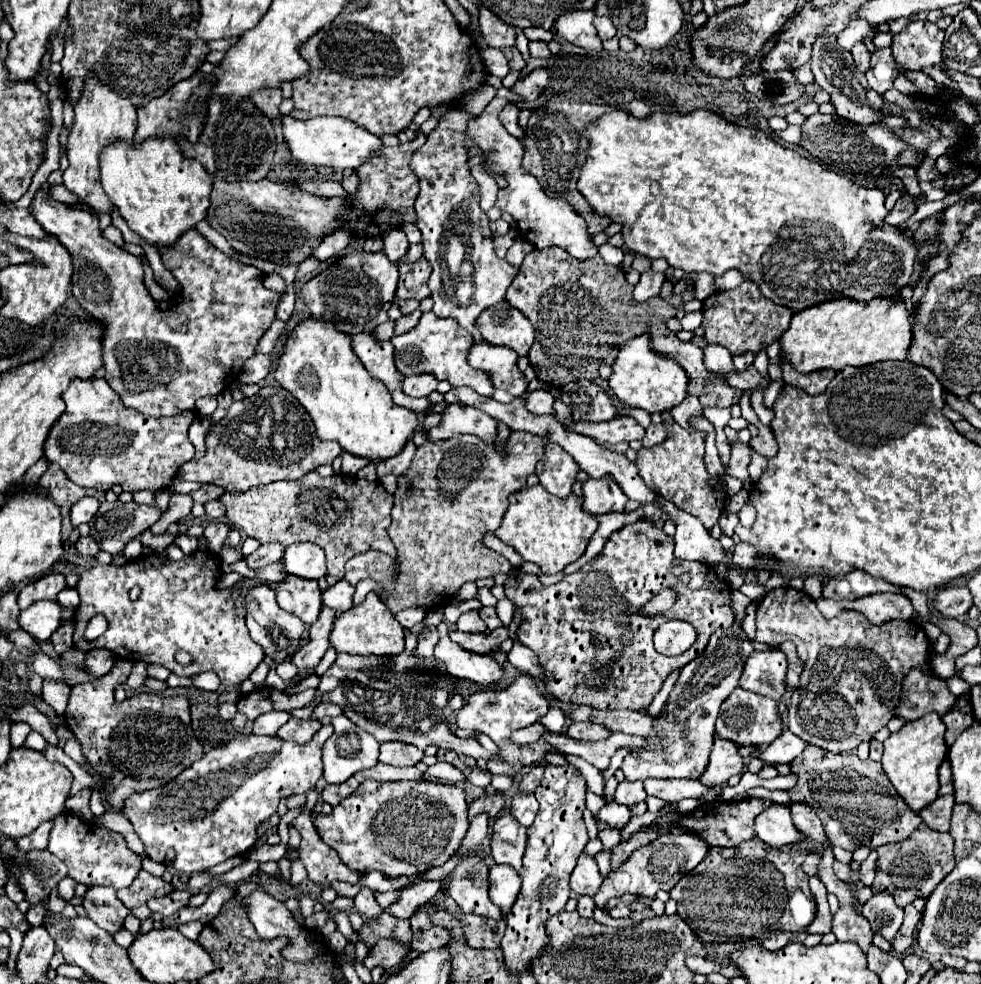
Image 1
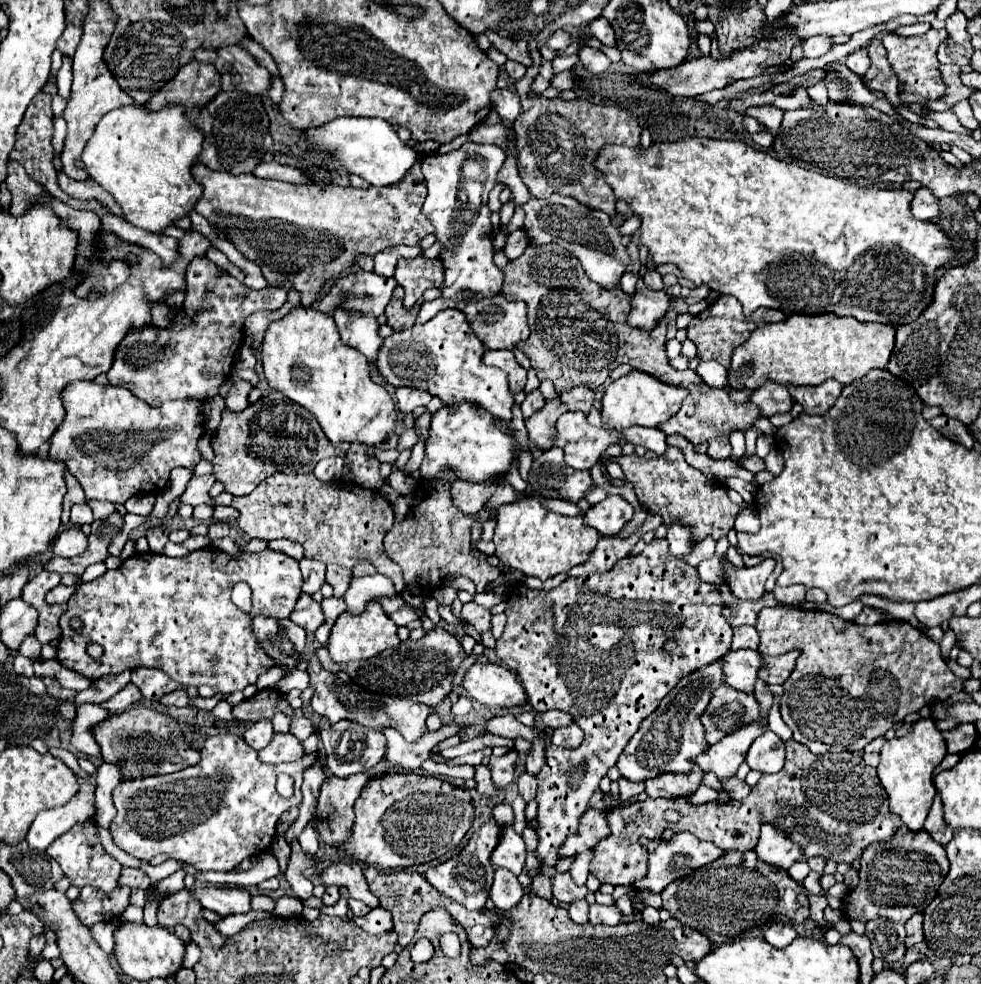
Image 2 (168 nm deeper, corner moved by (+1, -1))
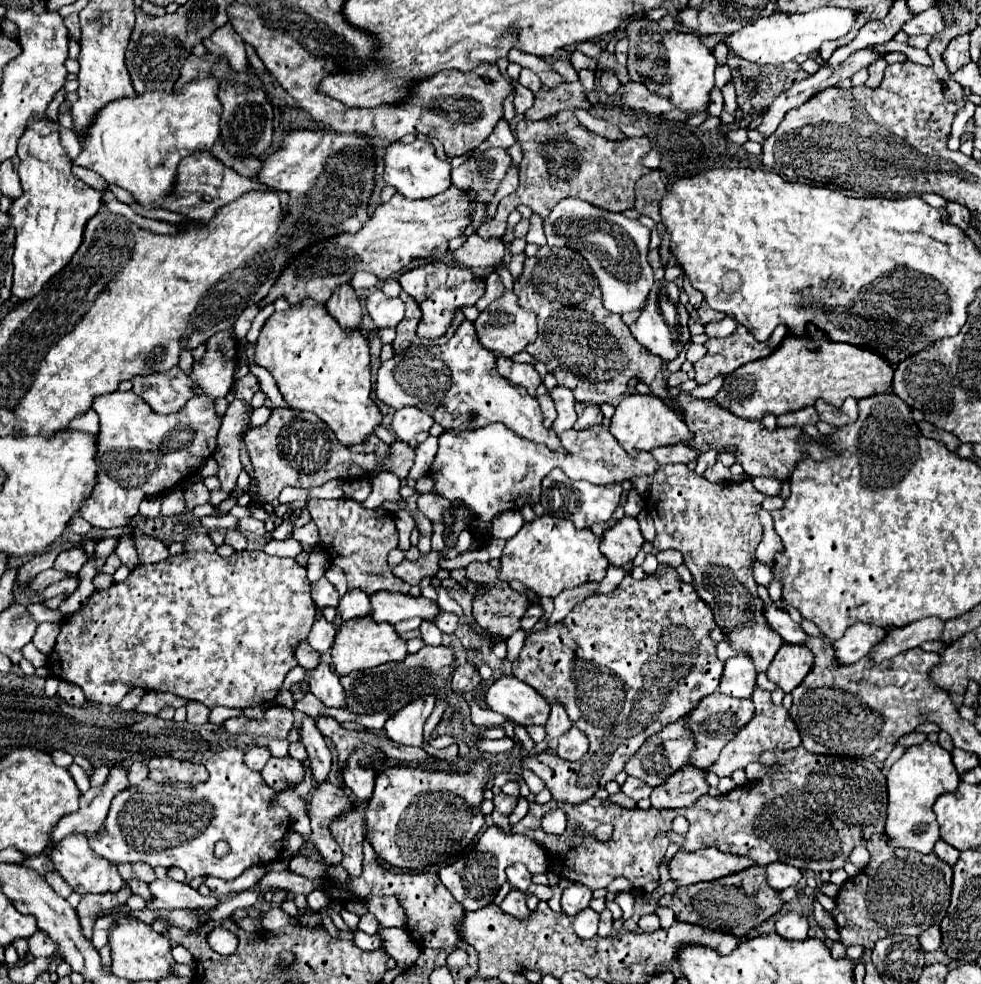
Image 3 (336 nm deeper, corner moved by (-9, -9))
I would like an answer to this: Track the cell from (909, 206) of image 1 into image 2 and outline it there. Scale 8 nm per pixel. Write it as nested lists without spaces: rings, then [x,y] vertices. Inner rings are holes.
[[[925,187],[919,189],[913,199],[913,215],[917,219],[937,219],[939,213],[941,213],[939,199],[935,199]]]

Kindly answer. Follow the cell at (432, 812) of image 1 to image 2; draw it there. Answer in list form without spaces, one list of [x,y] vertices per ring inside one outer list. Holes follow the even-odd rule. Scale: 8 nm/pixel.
[[[383,773],[363,787],[355,801],[355,825],[341,851],[355,861],[377,865],[381,869],[413,867],[431,863],[449,851],[469,831],[475,819],[473,801],[467,789],[455,787],[437,777],[415,773]]]

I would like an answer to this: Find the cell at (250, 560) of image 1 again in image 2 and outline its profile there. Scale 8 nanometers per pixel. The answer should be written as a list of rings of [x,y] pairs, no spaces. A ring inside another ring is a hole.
[[[275,539],[275,541],[269,541],[269,549],[281,549],[281,553],[301,561],[303,559],[303,549],[297,541],[291,541],[291,539]]]

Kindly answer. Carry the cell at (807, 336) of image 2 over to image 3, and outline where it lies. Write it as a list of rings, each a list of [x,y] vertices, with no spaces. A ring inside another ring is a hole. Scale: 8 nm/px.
[[[815,327],[807,329],[815,349],[809,349],[803,337],[787,335],[779,349],[775,349],[769,357],[741,365],[731,375],[727,375],[725,385],[721,393],[717,393],[715,401],[725,409],[729,407],[731,413],[743,419],[761,419],[765,413],[779,415],[795,411],[813,405],[817,399],[839,407],[847,397],[863,399],[875,393],[885,393],[891,387],[893,363],[885,361],[879,353],[861,349],[857,345],[831,341]]]

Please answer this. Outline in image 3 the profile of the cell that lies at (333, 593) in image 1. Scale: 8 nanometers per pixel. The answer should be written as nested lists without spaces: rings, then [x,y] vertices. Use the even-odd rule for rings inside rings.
[[[379,591],[373,593],[371,597],[371,617],[375,623],[387,621],[391,625],[411,619],[411,617],[421,617],[421,619],[433,619],[439,611],[435,601],[429,601],[425,597],[413,597],[413,595],[403,595],[403,593],[391,593],[391,591]]]

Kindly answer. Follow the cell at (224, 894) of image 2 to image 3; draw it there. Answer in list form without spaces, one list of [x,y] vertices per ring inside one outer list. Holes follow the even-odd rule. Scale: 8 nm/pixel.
[[[157,879],[149,885],[153,899],[147,903],[151,911],[173,911],[173,909],[213,909],[221,903],[217,897],[203,897],[197,889],[187,883],[173,879]]]

